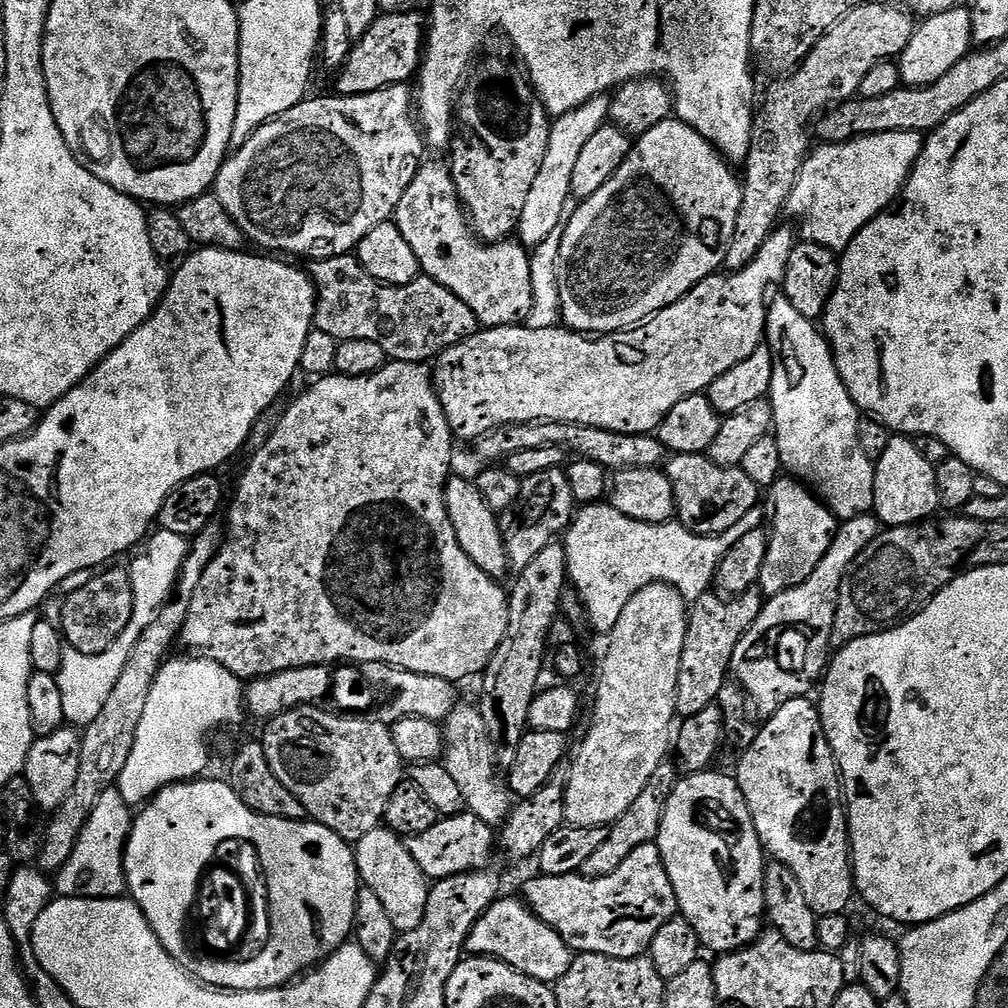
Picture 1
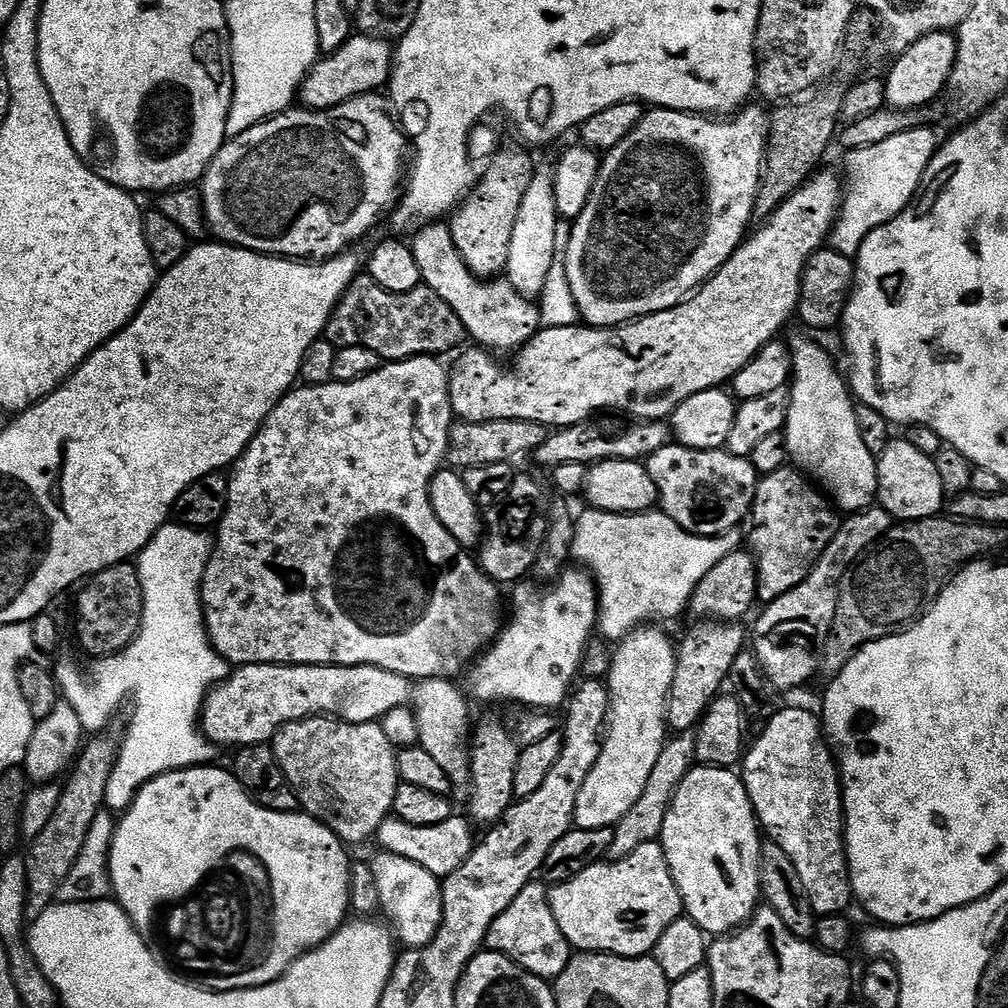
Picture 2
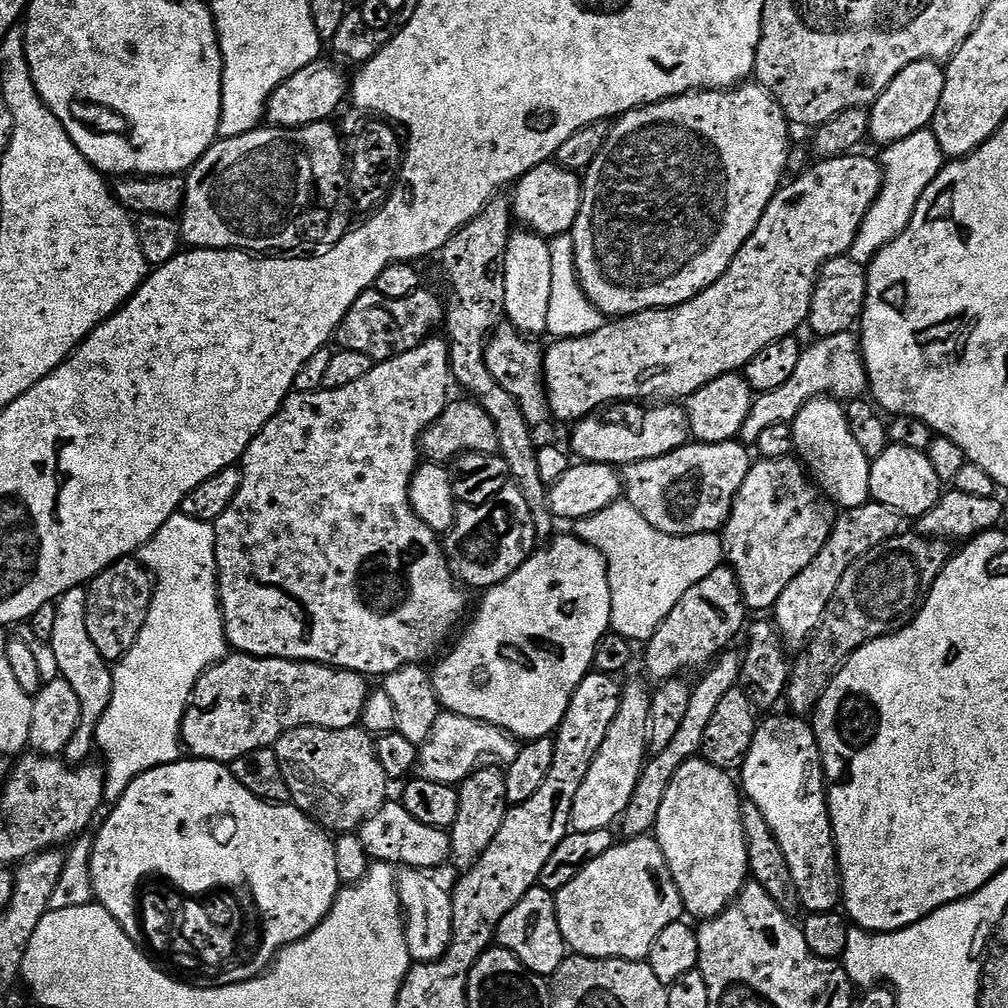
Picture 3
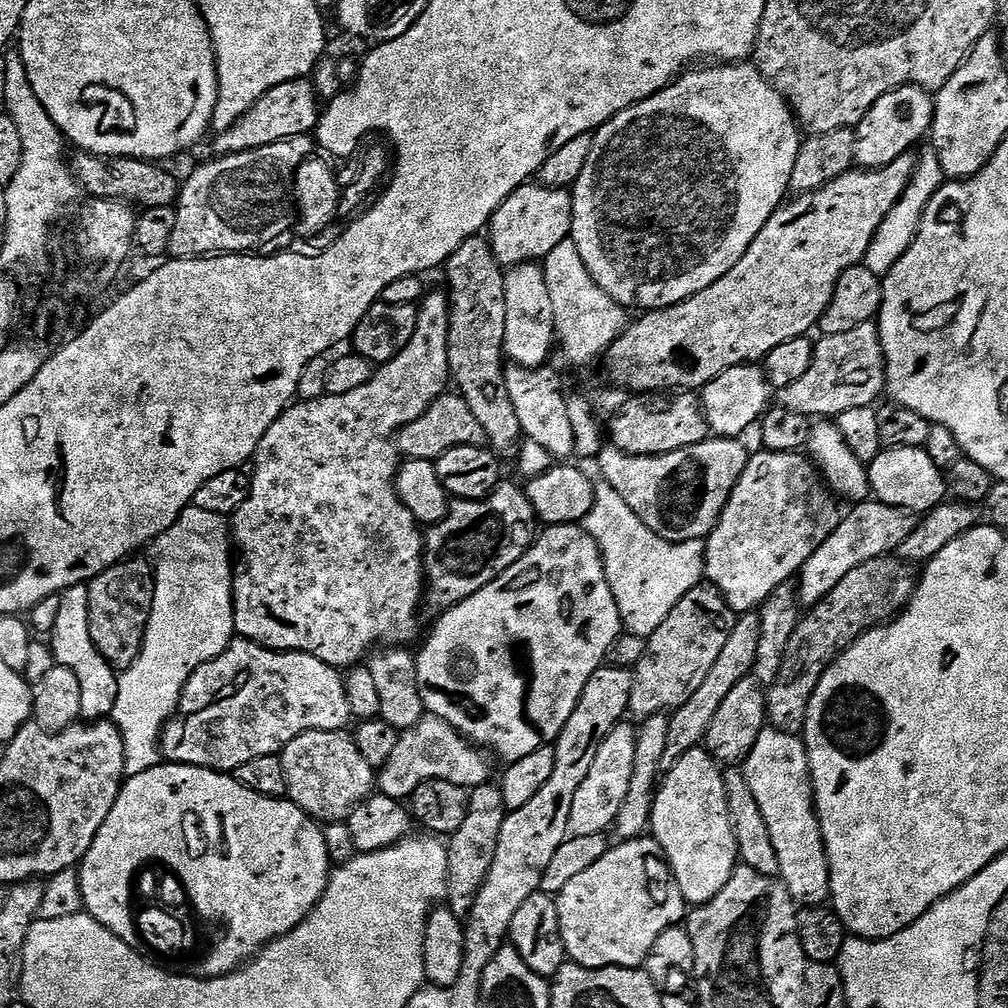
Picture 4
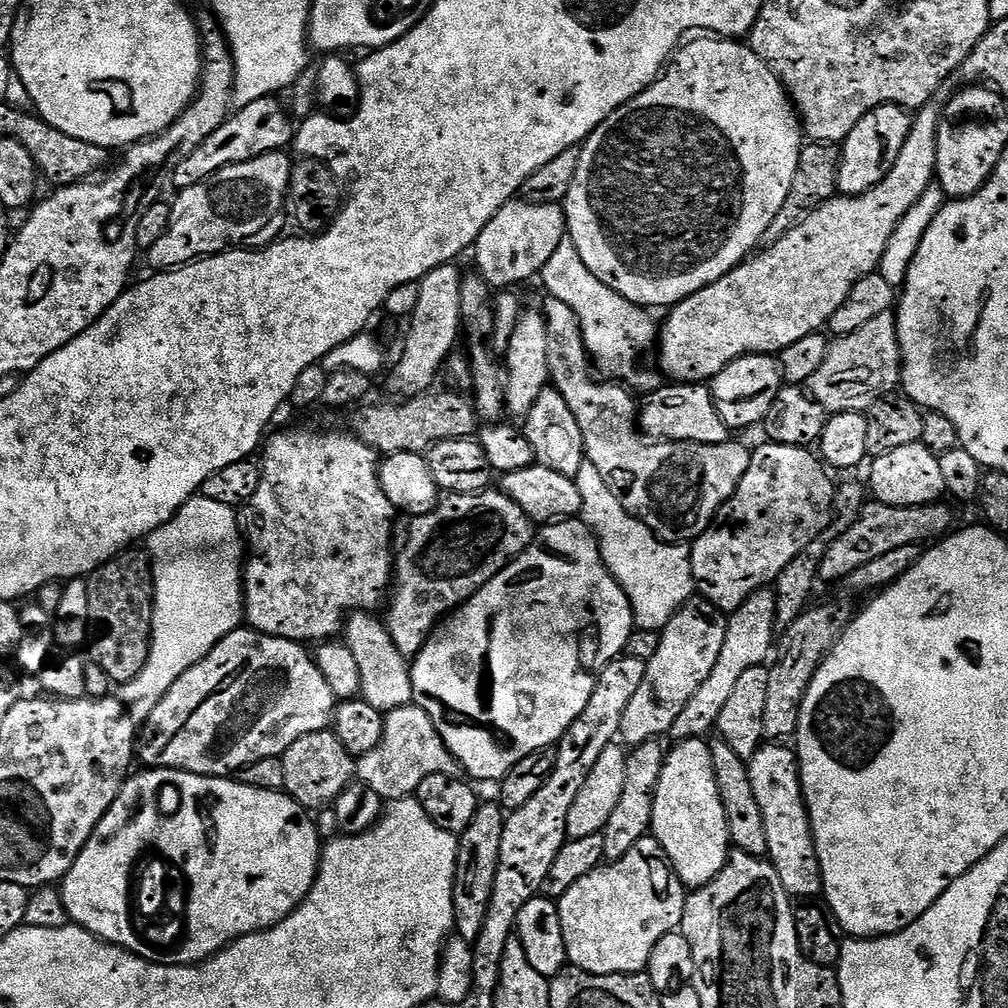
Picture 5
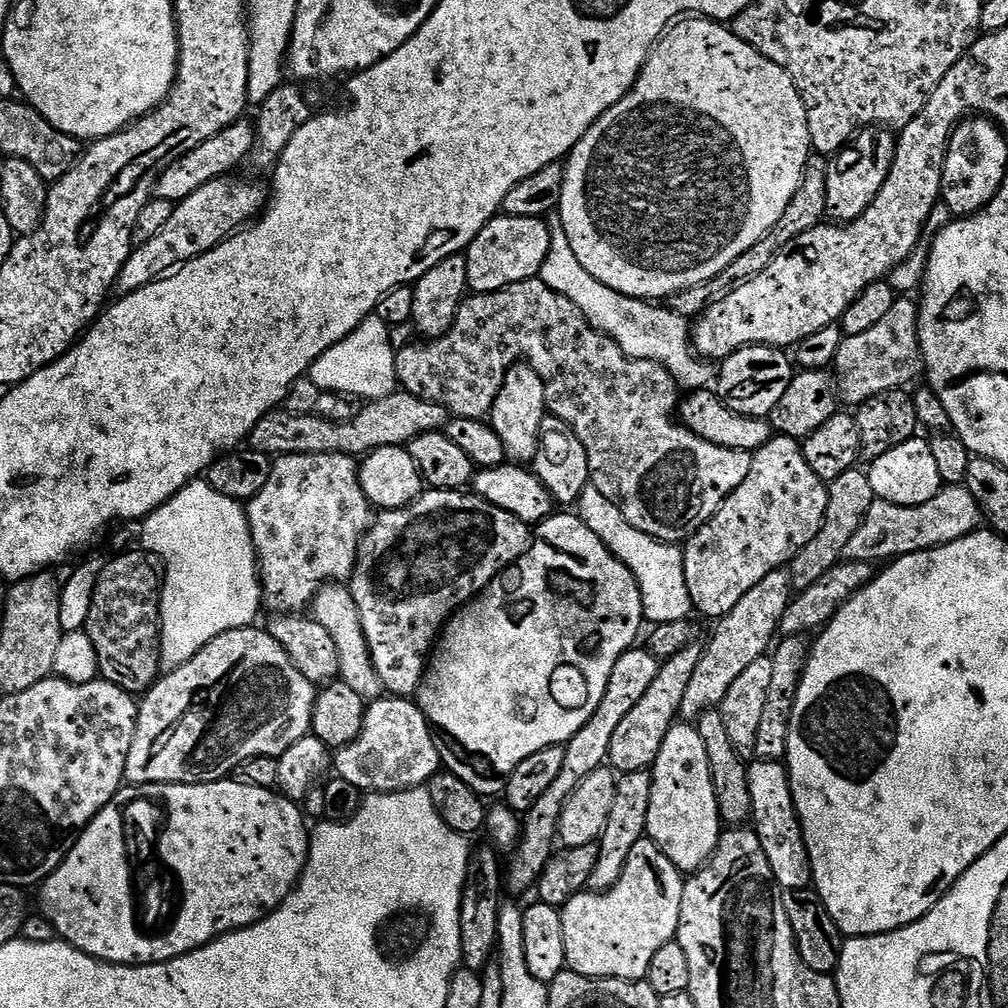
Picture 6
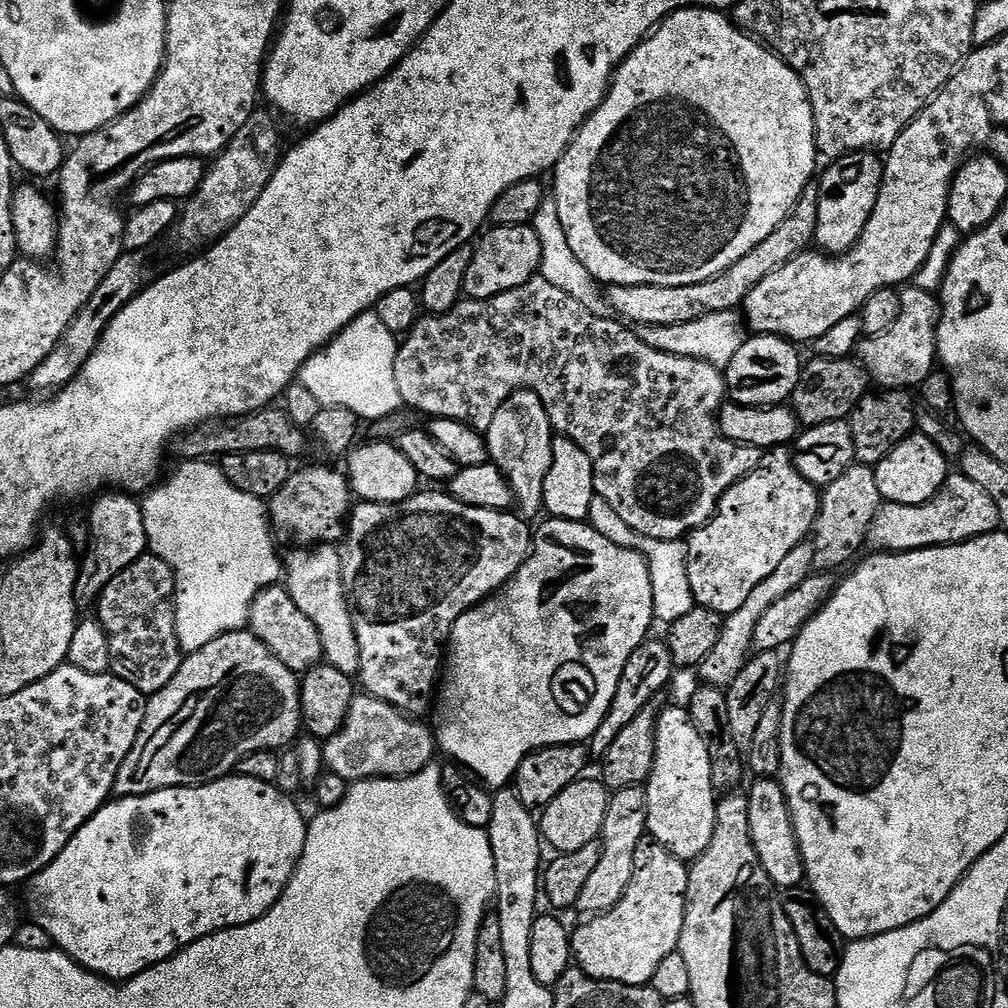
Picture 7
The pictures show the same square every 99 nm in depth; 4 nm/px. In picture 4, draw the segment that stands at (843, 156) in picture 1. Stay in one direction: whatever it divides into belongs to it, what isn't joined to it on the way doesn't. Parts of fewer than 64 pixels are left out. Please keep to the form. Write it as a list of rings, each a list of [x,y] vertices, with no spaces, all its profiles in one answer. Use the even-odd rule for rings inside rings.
[[[930,146],[925,147],[925,152],[919,153],[912,181],[906,186],[902,198],[898,198],[894,210],[890,210],[890,214],[886,214],[882,226],[878,226],[878,230],[866,250],[862,262],[870,270],[870,274],[883,278],[894,266],[894,262],[898,262],[898,258],[902,258],[902,254],[906,254],[906,250],[910,250],[910,242],[914,242],[916,231],[922,222],[922,214],[926,210],[930,198],[934,198],[934,194],[944,183],[946,183],[946,177],[938,162],[936,152]]]

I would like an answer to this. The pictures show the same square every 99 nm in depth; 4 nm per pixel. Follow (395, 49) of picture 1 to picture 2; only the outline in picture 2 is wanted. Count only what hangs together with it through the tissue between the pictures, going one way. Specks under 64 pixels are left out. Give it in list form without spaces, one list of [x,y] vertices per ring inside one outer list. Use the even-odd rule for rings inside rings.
[[[353,34],[338,50],[321,55],[300,83],[298,100],[306,108],[333,108],[359,96],[376,94],[392,75],[394,48],[385,37]]]

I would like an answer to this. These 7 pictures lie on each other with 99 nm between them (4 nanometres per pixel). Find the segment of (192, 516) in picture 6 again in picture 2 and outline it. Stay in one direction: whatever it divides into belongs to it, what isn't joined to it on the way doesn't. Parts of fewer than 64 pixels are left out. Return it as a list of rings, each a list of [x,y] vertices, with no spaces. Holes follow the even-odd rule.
[[[168,523],[159,528],[155,532],[154,538],[150,540],[143,551],[140,552],[136,558],[136,565],[139,570],[139,582],[142,585],[143,592],[143,621],[140,623],[140,630],[135,639],[127,645],[127,647],[116,652],[114,655],[101,657],[96,661],[93,661],[92,670],[89,674],[86,670],[80,670],[77,662],[70,656],[62,656],[59,658],[56,668],[54,667],[54,677],[56,685],[58,686],[61,697],[65,700],[65,703],[70,704],[75,711],[77,711],[78,718],[81,719],[82,726],[85,733],[98,734],[105,731],[105,728],[112,720],[114,714],[119,710],[120,706],[128,699],[132,700],[132,725],[128,728],[128,733],[125,734],[124,740],[119,741],[120,754],[116,759],[114,770],[111,772],[110,781],[107,782],[105,807],[114,812],[123,812],[132,804],[133,799],[139,792],[140,788],[144,784],[148,784],[155,777],[162,775],[163,773],[175,772],[178,769],[194,768],[208,766],[213,763],[212,760],[218,752],[217,745],[213,744],[211,740],[205,736],[203,729],[200,729],[200,713],[204,706],[204,700],[208,696],[210,689],[216,685],[221,684],[227,676],[230,675],[230,665],[228,661],[223,660],[218,655],[217,650],[213,647],[208,638],[208,631],[205,626],[204,620],[204,608],[201,602],[201,582],[204,581],[205,568],[208,565],[209,558],[211,556],[212,542],[211,539],[203,531],[187,528],[181,524]]]

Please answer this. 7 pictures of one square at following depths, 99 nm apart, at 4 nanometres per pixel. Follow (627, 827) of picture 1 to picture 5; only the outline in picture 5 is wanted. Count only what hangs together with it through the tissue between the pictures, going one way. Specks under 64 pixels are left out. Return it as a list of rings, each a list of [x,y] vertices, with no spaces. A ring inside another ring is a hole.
[[[771,587],[760,588],[754,594],[750,594],[746,602],[738,606],[736,612],[728,616],[726,642],[722,642],[718,662],[714,662],[714,670],[710,670],[710,678],[706,678],[706,682],[702,682],[702,686],[698,686],[697,692],[690,697],[690,702],[686,702],[682,714],[674,718],[674,726],[670,733],[671,739],[674,738],[673,741],[704,738],[709,735],[708,731],[711,733],[715,729],[718,714],[722,714],[726,702],[734,695],[734,685],[738,683],[738,678],[745,670],[764,664],[767,656],[773,655],[774,639],[777,634],[775,591]]]

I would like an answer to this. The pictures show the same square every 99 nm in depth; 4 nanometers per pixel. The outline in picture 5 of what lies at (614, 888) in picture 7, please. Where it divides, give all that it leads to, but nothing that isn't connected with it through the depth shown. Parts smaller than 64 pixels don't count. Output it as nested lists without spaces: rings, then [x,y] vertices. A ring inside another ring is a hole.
[[[651,740],[635,745],[628,752],[626,782],[622,785],[622,798],[618,798],[618,807],[610,814],[610,822],[606,822],[602,833],[605,861],[611,862],[622,858],[622,854],[626,854],[626,850],[630,850],[630,846],[634,846],[634,842],[649,835],[654,814],[656,787],[662,778],[662,766],[666,755],[666,748],[663,748],[662,745],[660,740]]]

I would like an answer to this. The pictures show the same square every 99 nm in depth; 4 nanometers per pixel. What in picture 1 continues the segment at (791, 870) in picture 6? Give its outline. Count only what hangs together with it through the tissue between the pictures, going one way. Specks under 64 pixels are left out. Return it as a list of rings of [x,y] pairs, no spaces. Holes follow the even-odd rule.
[[[801,698],[786,702],[777,712],[771,713],[764,729],[752,740],[744,752],[734,775],[754,818],[767,855],[773,861],[790,866],[806,890],[806,898],[817,913],[847,913],[848,903],[854,900],[854,869],[852,849],[848,839],[848,810],[844,798],[844,785],[840,765],[832,753],[832,741],[824,733],[820,709],[811,699]]]

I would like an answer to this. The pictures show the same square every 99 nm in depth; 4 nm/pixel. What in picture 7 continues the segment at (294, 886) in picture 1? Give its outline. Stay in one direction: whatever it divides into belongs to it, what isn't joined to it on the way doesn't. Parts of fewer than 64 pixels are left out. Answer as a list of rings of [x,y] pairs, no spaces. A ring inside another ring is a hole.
[[[229,774],[223,776],[221,780],[211,780],[209,784],[198,784],[195,788],[167,788],[166,790],[158,790],[151,792],[145,796],[121,796],[113,799],[111,802],[99,808],[87,822],[80,827],[74,834],[74,838],[70,838],[70,842],[62,850],[62,854],[58,854],[58,858],[54,858],[54,862],[50,862],[50,866],[46,866],[40,873],[33,876],[31,880],[27,881],[26,889],[28,888],[28,908],[26,904],[26,912],[30,915],[31,923],[42,926],[42,930],[46,930],[46,934],[50,934],[53,945],[59,951],[65,952],[67,956],[75,964],[81,964],[87,972],[93,972],[95,976],[103,976],[106,980],[113,982],[123,982],[132,980],[138,974],[142,974],[148,968],[153,968],[154,965],[160,964],[163,960],[168,960],[171,956],[176,955],[181,948],[188,948],[194,942],[198,942],[207,936],[213,936],[216,932],[221,932],[227,928],[237,928],[238,926],[246,926],[250,922],[254,922],[258,918],[262,918],[269,912],[272,907],[278,902],[278,898],[284,892],[284,887],[290,882],[290,878],[294,874],[296,864],[300,860],[302,850],[306,846],[306,834],[308,833],[308,826],[306,823],[306,816],[300,813],[300,808],[295,804],[293,797],[289,793],[281,792],[275,784],[267,784],[266,782],[258,782],[254,778],[246,778],[239,774]]]

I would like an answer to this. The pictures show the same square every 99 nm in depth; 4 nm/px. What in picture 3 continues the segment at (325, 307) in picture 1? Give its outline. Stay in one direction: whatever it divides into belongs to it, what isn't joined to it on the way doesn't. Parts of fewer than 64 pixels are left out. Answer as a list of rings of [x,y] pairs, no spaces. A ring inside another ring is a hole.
[[[369,290],[363,292],[346,310],[346,318],[338,326],[334,340],[343,350],[354,350],[354,354],[366,354],[373,362],[389,360],[398,354],[414,350],[433,335],[436,327],[446,320],[446,304],[432,292],[421,290],[406,298],[386,298],[386,294]]]

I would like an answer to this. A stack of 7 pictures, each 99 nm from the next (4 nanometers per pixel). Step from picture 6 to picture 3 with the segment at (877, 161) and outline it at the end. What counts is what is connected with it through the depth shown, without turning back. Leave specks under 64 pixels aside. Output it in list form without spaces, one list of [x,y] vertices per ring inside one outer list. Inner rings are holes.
[[[923,60],[906,66],[897,74],[894,82],[886,86],[886,90],[879,96],[870,108],[870,136],[877,140],[880,146],[887,146],[898,142],[902,138],[910,138],[910,134],[925,131],[931,125],[934,114],[938,110],[938,102],[942,102],[942,86],[944,85],[944,68],[935,60]]]

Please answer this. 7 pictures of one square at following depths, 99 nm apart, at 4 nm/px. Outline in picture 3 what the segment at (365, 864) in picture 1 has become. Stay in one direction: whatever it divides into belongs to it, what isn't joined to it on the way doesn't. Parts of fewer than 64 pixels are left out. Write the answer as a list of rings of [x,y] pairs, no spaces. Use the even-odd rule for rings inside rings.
[[[404,870],[399,873],[396,889],[404,910],[404,933],[410,958],[418,964],[432,964],[446,954],[454,930],[454,910],[449,889],[431,880],[424,870]]]

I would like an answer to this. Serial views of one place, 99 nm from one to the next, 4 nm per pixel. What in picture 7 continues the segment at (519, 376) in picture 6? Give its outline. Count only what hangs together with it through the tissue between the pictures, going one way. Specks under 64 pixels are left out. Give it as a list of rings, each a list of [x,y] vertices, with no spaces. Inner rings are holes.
[[[527,390],[510,393],[488,423],[486,439],[491,463],[496,465],[497,471],[507,480],[515,507],[520,507],[519,515],[524,518],[541,515],[544,482],[552,461],[554,429],[538,394]]]

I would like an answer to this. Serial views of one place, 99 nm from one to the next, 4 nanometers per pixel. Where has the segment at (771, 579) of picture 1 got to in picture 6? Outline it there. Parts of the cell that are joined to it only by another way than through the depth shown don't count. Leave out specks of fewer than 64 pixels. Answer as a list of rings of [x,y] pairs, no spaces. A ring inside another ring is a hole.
[[[773,435],[752,457],[750,474],[727,498],[706,524],[694,535],[689,536],[684,549],[686,586],[692,599],[693,609],[704,616],[719,618],[730,614],[744,595],[766,574],[779,573],[780,567],[791,565],[792,559],[816,537],[826,518],[828,505],[828,484],[814,470],[804,457],[804,445],[789,436]]]

